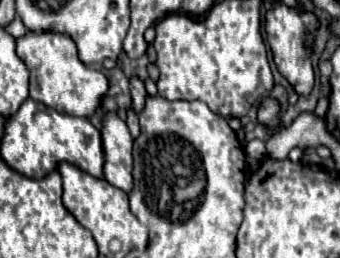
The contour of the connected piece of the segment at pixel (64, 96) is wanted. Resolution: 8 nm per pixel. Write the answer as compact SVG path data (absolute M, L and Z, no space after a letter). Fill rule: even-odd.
M26 30L24 36L16 38L16 54L30 70L30 98L58 112L72 116L90 116L98 108L100 98L110 88L102 72L82 64L76 54L76 44L66 34Z

